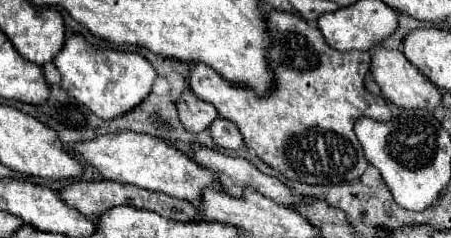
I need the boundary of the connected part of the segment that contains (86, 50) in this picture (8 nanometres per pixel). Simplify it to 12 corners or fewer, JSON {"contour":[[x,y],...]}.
{"contour":[[80,33],[54,57],[62,89],[100,119],[146,99],[156,79],[140,53]]}

